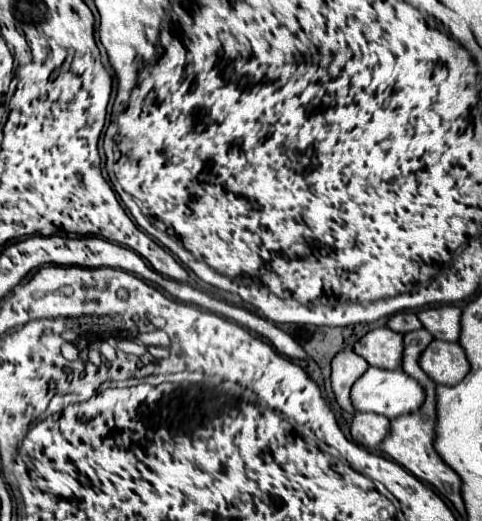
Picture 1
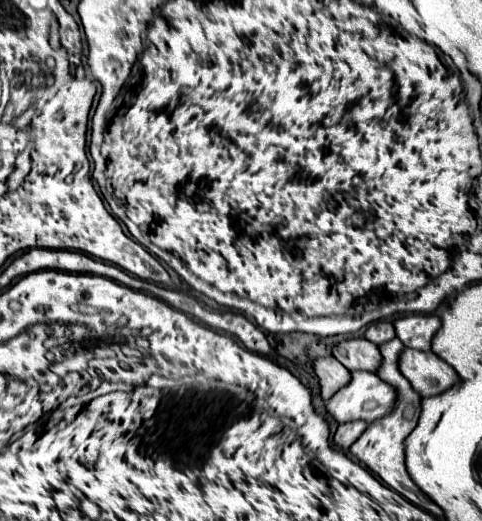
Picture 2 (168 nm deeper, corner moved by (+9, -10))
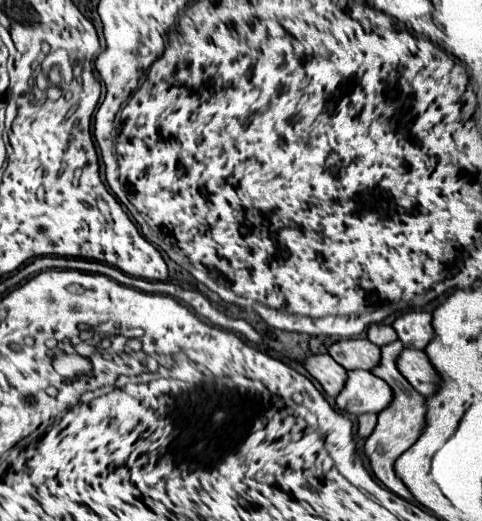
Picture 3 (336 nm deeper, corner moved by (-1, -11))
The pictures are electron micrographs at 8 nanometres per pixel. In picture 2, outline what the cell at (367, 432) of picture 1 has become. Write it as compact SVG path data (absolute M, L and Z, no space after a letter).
M349 421L349 423L343 423L343 425L339 425L339 429L335 431L333 441L335 441L337 447L349 449L349 447L365 433L367 427L369 427L369 423L365 423L365 421Z

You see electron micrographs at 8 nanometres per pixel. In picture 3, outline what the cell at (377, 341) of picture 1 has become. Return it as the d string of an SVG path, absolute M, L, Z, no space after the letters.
M351 338L333 342L327 350L335 362L339 362L345 370L371 370L379 364L381 348L371 344L367 338Z

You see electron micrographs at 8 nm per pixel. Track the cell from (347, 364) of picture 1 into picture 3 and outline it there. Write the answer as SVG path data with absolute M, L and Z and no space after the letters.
M315 354L315 356L307 356L303 360L303 368L323 386L323 390L335 398L345 380L347 380L347 370L343 366L339 366L337 362L331 360L331 356L327 354Z

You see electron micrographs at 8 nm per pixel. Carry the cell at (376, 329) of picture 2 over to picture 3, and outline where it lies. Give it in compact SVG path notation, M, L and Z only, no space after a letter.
M371 324L367 330L367 338L377 346L385 346L385 344L397 340L395 330L391 326L385 326L385 324Z

